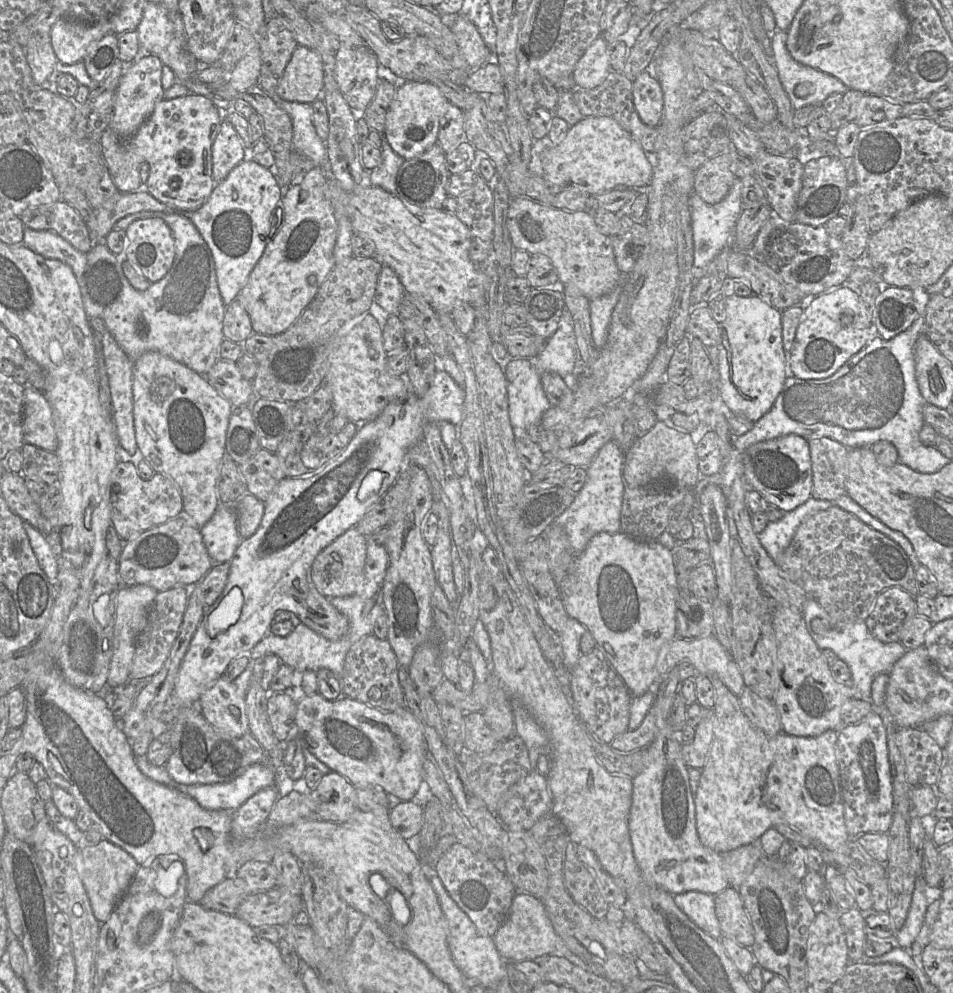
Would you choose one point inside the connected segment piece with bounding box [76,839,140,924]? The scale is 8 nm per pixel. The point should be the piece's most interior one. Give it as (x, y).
(106, 870)

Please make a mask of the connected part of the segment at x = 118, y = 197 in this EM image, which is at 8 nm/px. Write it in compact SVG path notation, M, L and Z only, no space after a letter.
M143 187L140 190L125 193L117 192L93 213L86 221L91 239L105 242L106 236L113 230L114 224L131 214L140 212L178 212L151 196Z

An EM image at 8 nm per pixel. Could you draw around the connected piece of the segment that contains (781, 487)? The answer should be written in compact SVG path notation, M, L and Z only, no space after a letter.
M796 434L762 441L747 448L743 456L748 488L758 491L770 504L784 512L794 510L812 495L812 465L808 441Z

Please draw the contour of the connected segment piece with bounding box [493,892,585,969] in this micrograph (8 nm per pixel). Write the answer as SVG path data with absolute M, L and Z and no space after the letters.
M516 892L508 917L493 937L497 950L505 961L539 960L547 955L567 958L585 969L585 962L573 954L556 933L541 900L524 892Z

